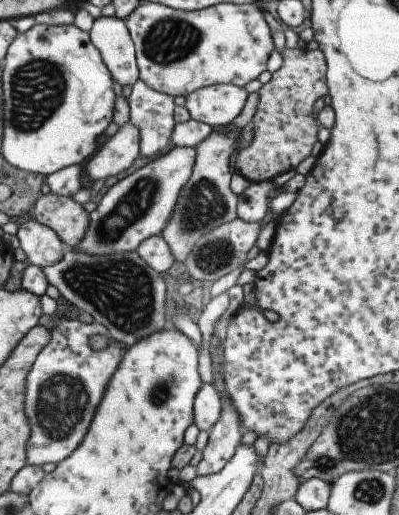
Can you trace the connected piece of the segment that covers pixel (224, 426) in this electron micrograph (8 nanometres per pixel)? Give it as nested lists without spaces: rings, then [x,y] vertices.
[[[229,398],[220,399],[220,414],[215,425],[209,430],[207,442],[202,451],[195,450],[189,459],[189,466],[195,466],[195,475],[205,477],[217,473],[241,443],[244,430]]]

